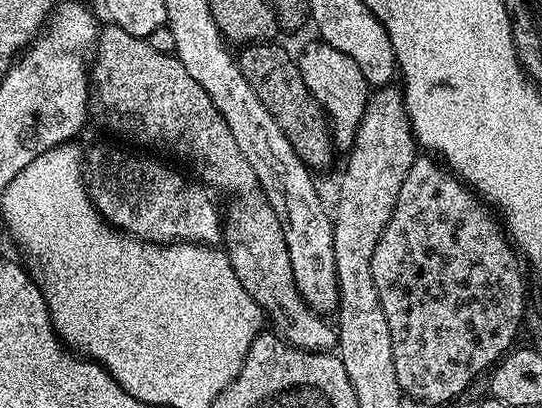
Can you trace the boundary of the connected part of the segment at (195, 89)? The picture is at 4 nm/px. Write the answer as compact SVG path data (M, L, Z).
M109 24L108 29L101 28L94 46L94 56L90 61L90 113L108 129L116 133L125 133L136 141L145 141L156 149L173 149L186 164L192 165L191 172L203 184L213 191L225 193L232 197L226 201L224 218L223 248L228 261L234 267L234 275L238 275L238 283L246 287L250 299L257 301L265 314L272 313L274 332L293 345L296 349L307 349L309 353L326 353L336 349L336 331L328 325L323 316L317 315L302 299L298 287L294 283L294 271L290 267L290 251L286 247L284 225L280 216L270 207L258 179L254 175L254 167L246 163L246 155L238 151L238 143L234 143L234 135L230 135L230 127L226 127L226 119L214 107L210 95L202 91L200 84L190 76L190 71L182 67L182 63L171 52L156 49L151 40L132 37L118 26Z

